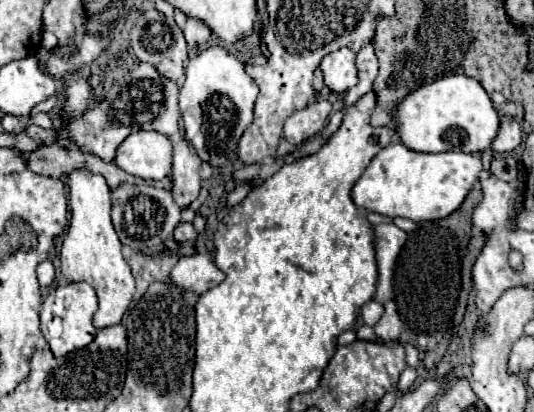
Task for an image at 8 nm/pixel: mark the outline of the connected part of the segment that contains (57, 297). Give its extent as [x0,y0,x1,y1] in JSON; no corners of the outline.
[40,283,98,357]

